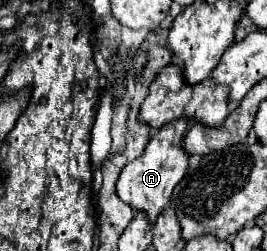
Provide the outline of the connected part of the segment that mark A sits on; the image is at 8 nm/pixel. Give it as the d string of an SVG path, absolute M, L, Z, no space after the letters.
M175 119L167 125L163 125L159 131L155 131L149 139L149 143L145 145L145 151L141 157L137 157L135 161L127 163L117 179L117 195L123 203L131 205L133 209L145 211L147 217L151 219L151 223L155 221L155 217L169 205L171 193L175 189L175 185L183 179L187 165L189 165L189 155L183 149L183 137L185 131L189 127L187 119Z

